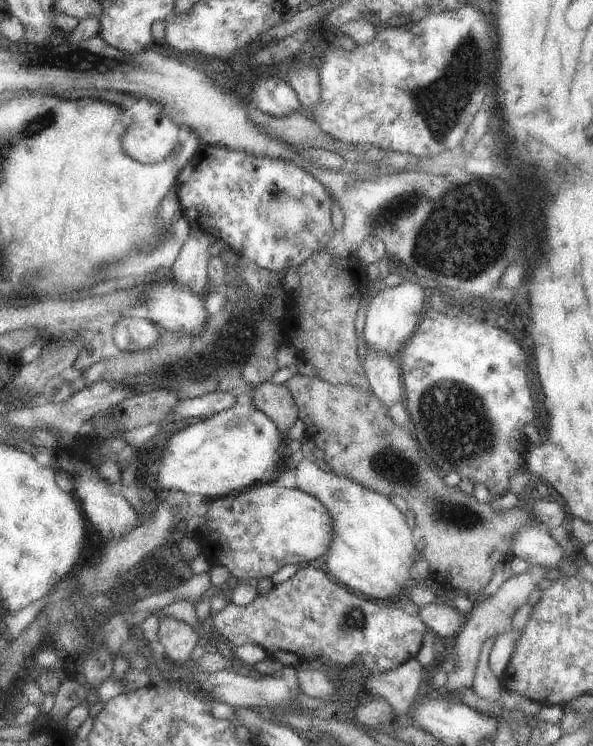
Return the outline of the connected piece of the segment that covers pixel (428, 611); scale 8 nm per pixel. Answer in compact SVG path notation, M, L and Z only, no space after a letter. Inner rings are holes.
M434 602L419 606L417 616L439 639L455 638L459 628L465 624L465 621L461 622L458 610L448 602L438 604Z

